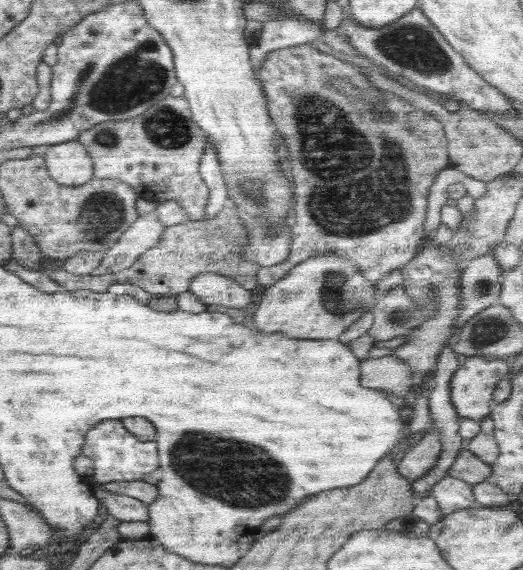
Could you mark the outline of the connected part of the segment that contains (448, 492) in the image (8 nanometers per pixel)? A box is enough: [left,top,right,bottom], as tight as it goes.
[431,475,476,516]

